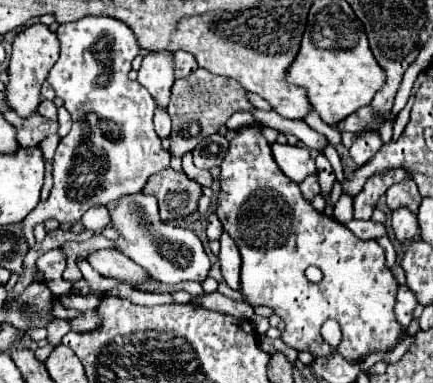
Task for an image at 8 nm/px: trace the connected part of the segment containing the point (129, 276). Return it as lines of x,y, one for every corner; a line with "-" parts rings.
117,249
93,251
87,255
87,261
103,277
115,277
115,279
121,279
127,283
139,283
149,277
147,271
143,271
143,267
135,265
133,259
125,257

